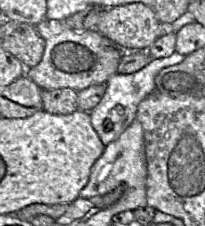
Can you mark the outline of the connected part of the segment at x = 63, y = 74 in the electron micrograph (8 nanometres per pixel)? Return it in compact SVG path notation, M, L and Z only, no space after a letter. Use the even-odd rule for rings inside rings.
M48 19L38 23L36 29L45 40L45 49L39 64L26 69L25 75L42 90L68 87L80 91L91 85L106 84L117 73L123 50L96 29L75 31L62 21Z

